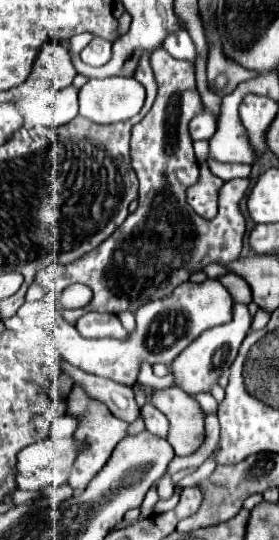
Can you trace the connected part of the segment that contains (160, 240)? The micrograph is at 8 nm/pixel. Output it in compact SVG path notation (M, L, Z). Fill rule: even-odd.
M157 49L151 55L151 67L157 81L157 97L151 107L151 111L133 127L131 135L131 163L139 179L139 207L135 213L131 213L125 223L109 237L105 239L93 253L85 253L85 257L69 263L69 265L47 265L41 269L35 277L35 283L39 283L43 289L55 289L61 291L71 283L85 283L93 291L93 299L89 305L81 309L67 311L67 321L71 325L77 323L77 319L89 311L101 311L119 315L123 311L135 313L143 303L151 299L161 299L169 295L177 285L189 281L189 277L195 271L201 271L209 263L227 265L235 261L243 249L243 233L245 233L245 219L239 209L239 201L245 195L245 179L233 179L225 183L225 193L219 193L219 213L215 219L207 221L191 209L187 203L187 189L197 183L199 179L199 163L191 145L191 135L187 131L187 125L191 117L201 113L201 97L195 87L195 71L193 63L179 61L171 57L165 49Z

